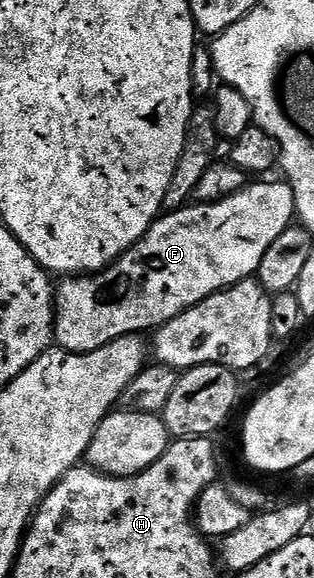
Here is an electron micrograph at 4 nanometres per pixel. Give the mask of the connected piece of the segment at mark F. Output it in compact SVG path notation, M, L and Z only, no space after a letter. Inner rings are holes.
M271 180L252 181L255 182L252 186L251 183L244 185L242 190L220 198L217 202L188 204L181 210L172 210L164 213L155 219L154 224L145 232L145 236L141 236L141 240L137 240L137 244L133 244L129 247L116 262L112 262L111 265L104 268L104 270L99 271L97 274L64 277L62 281L60 281L63 283L58 283L55 292L54 341L57 343L58 349L65 350L68 354L84 354L85 352L93 352L97 348L101 348L105 344L109 344L113 340L117 340L126 334L142 335L144 333L143 330L154 332L169 320L173 320L177 316L184 314L189 308L201 304L201 300L213 296L217 291L227 290L241 280L258 275L261 260L265 257L265 252L269 252L269 244L273 244L273 240L277 240L277 236L281 236L281 232L285 232L288 226L292 225L293 219L296 217L294 194L291 191L290 185L283 180L280 180L280 182L267 181Z

